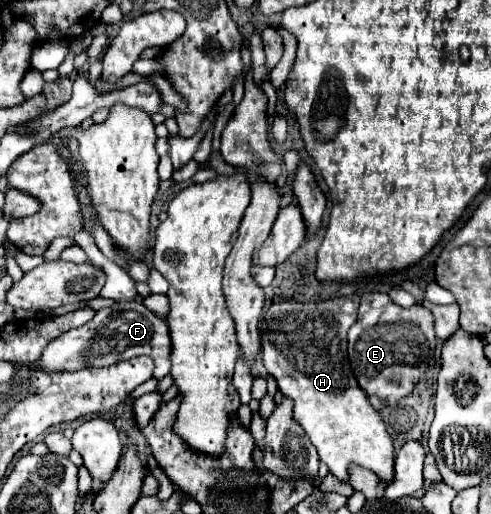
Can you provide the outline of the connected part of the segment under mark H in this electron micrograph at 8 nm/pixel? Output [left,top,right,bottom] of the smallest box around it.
[261,298,395,482]

